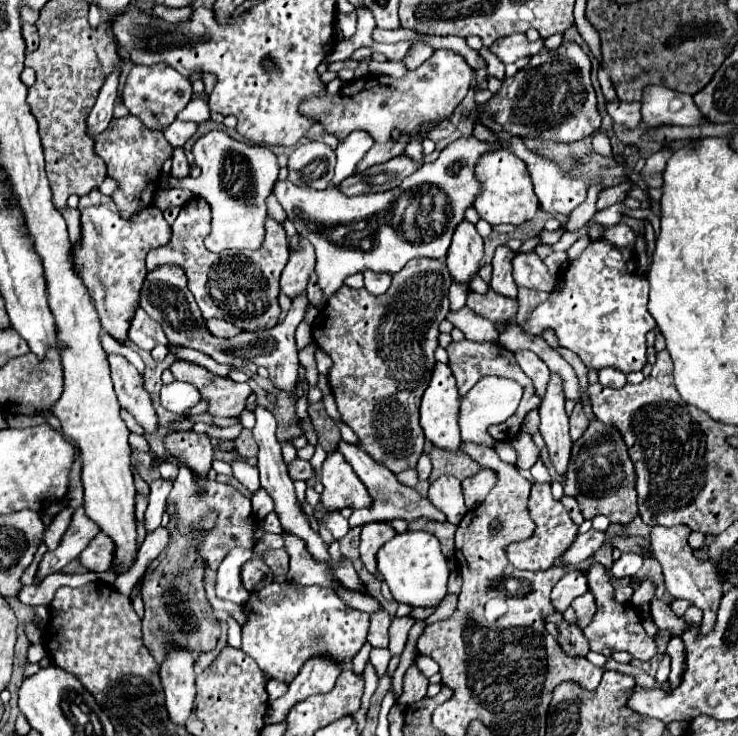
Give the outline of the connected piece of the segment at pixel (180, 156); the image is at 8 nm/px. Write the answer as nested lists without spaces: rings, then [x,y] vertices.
[[[174,149],[174,157],[172,157],[172,177],[188,177],[190,175],[190,165],[188,159],[184,155],[184,149]]]

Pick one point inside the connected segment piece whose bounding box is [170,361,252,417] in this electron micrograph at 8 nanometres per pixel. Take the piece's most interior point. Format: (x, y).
(225, 398)

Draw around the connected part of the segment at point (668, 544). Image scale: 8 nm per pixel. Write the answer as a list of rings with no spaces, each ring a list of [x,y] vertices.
[[[676,525],[676,527],[652,527],[650,533],[650,541],[652,541],[652,553],[654,557],[660,561],[662,565],[662,575],[664,575],[664,587],[666,591],[674,597],[674,599],[688,599],[692,601],[698,609],[704,611],[704,619],[702,619],[702,629],[700,635],[706,635],[712,625],[716,623],[716,611],[718,611],[718,603],[722,597],[722,577],[718,573],[718,569],[714,567],[714,563],[710,561],[702,561],[696,559],[690,545],[688,545],[688,535],[690,529],[686,525]]]

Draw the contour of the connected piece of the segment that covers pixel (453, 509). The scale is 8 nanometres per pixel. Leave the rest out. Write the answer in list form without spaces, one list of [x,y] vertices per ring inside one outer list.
[[[444,475],[444,477],[438,477],[436,481],[432,481],[430,491],[428,491],[428,499],[454,525],[458,525],[462,521],[462,517],[466,515],[462,485],[452,475]]]

